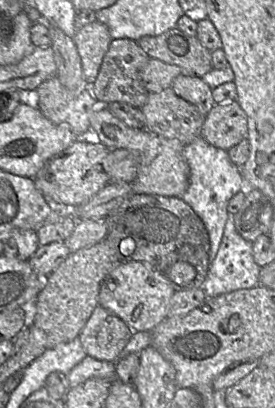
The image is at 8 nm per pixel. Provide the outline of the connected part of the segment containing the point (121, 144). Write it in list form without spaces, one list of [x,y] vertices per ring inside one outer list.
[[[104,105],[90,113],[90,127],[98,134],[100,143],[108,149],[127,149],[138,157],[137,177],[130,183],[134,194],[180,197],[189,187],[190,168],[182,155],[183,144],[146,129],[131,128],[115,117]]]

